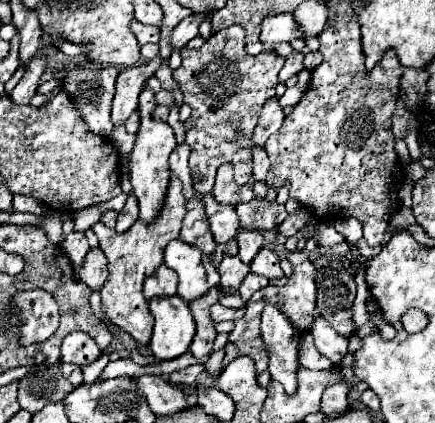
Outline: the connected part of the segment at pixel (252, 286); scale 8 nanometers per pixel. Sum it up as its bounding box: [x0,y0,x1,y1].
[239,273,269,301]

